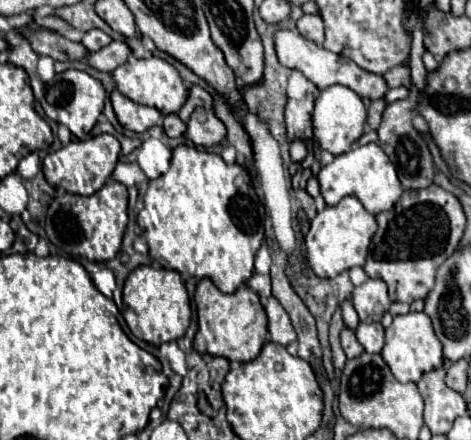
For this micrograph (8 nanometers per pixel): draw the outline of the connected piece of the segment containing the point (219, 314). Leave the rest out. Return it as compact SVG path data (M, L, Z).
M204 278L196 286L194 302L198 308L198 334L194 338L194 348L200 354L208 352L232 362L248 362L260 354L260 348L268 334L268 316L258 300L258 294L252 288L240 286L234 294L224 294L214 286L212 280Z

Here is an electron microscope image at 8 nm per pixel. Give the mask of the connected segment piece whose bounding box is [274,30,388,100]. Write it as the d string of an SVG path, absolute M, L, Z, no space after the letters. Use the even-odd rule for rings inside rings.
M276 30L276 34L274 34L274 48L276 48L276 56L278 56L282 66L300 70L318 88L328 88L332 84L342 84L342 86L348 86L350 90L354 90L358 96L370 98L370 100L384 98L384 92L388 90L388 86L386 86L382 76L372 74L372 72L364 72L360 66L352 64L352 60L348 60L346 56L328 52L326 48L322 48L316 42L300 36L294 30Z

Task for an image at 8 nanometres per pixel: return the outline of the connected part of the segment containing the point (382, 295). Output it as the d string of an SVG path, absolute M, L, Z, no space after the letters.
M368 278L364 284L352 290L352 304L358 312L360 322L370 324L370 322L380 322L392 302L388 298L384 280Z

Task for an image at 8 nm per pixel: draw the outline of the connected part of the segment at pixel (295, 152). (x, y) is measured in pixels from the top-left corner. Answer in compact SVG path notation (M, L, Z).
M300 138L290 142L290 156L292 156L294 162L300 162L300 160L306 158L306 146L304 146L304 142Z

